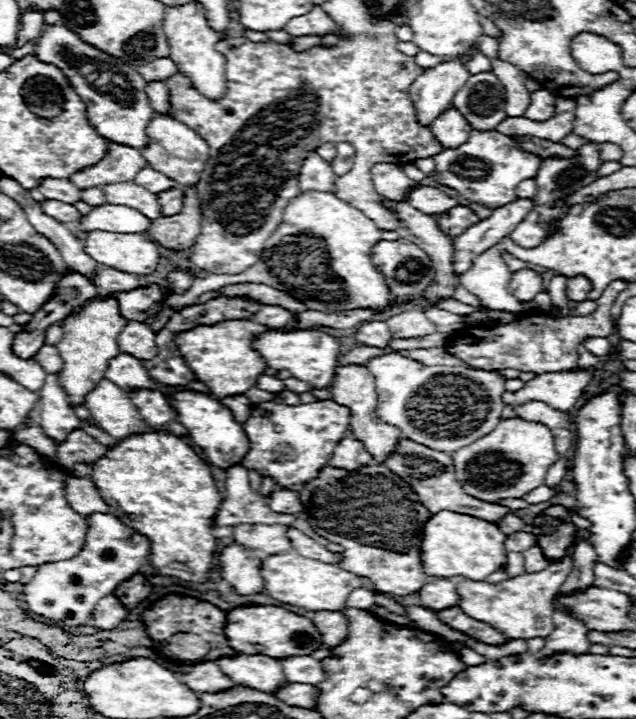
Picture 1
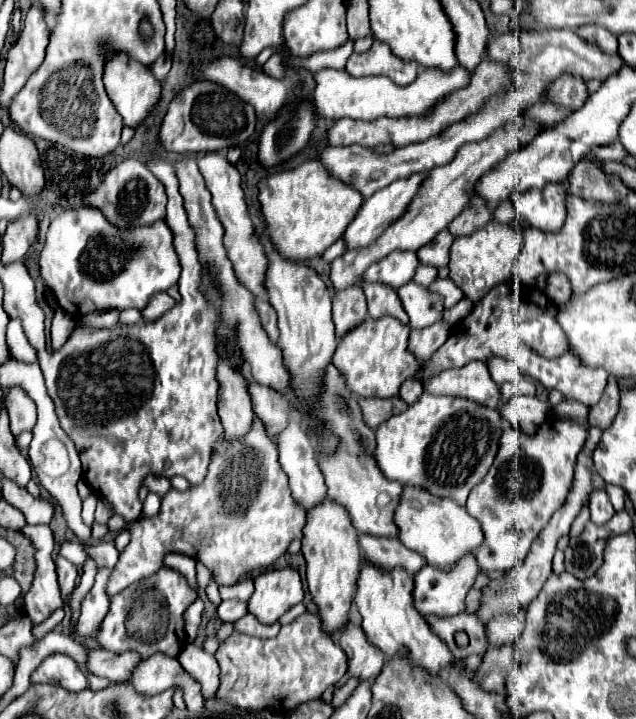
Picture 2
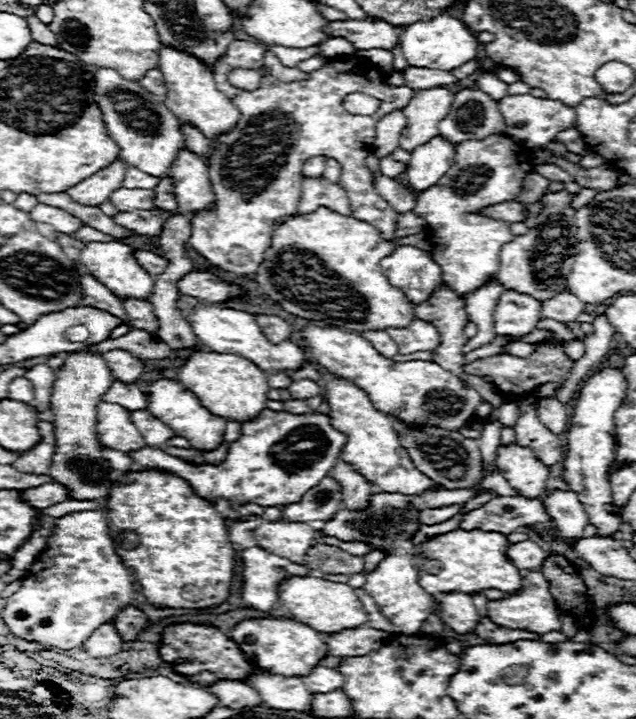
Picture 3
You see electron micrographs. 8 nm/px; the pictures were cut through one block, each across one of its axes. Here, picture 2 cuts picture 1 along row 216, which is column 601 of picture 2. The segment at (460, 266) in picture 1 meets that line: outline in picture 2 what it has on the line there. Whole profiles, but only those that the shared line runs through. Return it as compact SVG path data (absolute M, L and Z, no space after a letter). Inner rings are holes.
M604 488L592 492L592 496L590 496L590 514L592 514L592 522L596 522L596 524L604 524L614 516L614 508L612 508Z

